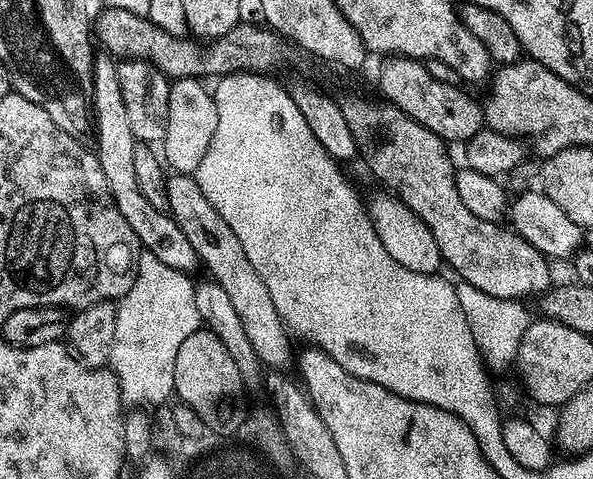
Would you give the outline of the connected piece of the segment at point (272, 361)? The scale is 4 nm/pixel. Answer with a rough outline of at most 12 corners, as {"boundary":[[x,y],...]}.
{"boundary":[[197,177],[166,187],[199,263],[224,288],[263,367],[285,371],[292,335],[236,232]]}

